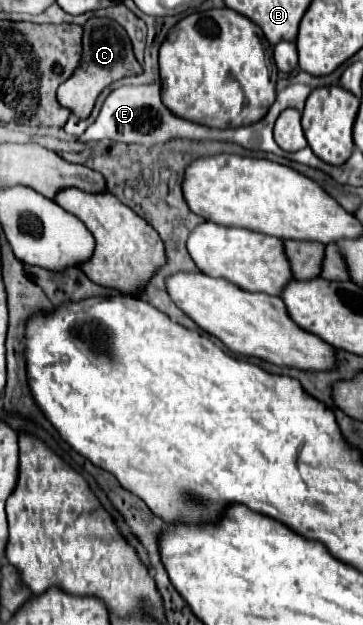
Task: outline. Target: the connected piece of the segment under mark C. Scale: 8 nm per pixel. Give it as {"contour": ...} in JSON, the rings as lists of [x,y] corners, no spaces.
{"contour":[[[89,18],[83,26],[83,54],[77,70],[71,74],[67,82],[63,82],[57,90],[57,100],[61,106],[69,108],[77,118],[87,118],[95,106],[97,96],[115,80],[125,76],[141,74],[141,66],[135,60],[131,42],[127,32],[111,18]]]}

